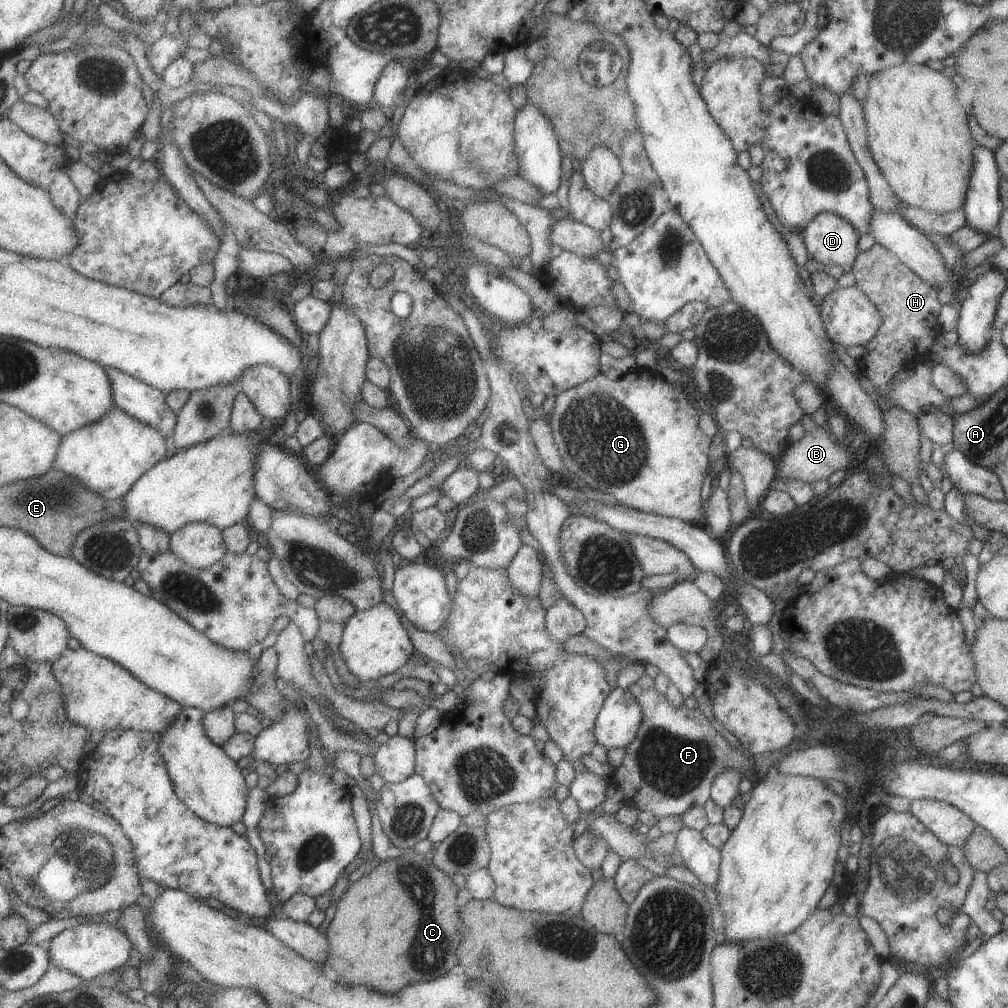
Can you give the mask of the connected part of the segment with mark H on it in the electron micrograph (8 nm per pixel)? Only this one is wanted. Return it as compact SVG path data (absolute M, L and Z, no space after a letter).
M874 243L871 248L857 253L851 271L854 284L877 307L881 324L875 336L864 348L863 370L866 378L875 386L887 385L896 372L913 366L913 362L925 360L926 350L942 337L937 321L939 308L937 291L907 268L893 253Z

